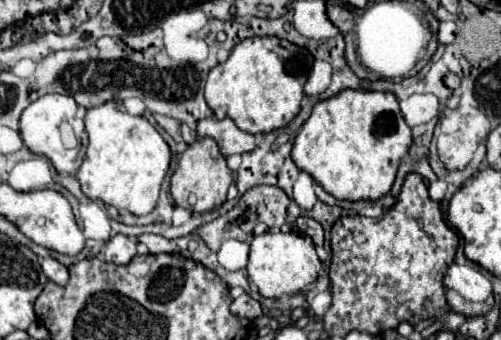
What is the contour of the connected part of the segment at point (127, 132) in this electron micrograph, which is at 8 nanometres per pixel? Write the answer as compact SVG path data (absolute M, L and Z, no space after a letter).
M106 102L90 108L86 112L85 130L90 144L76 174L82 192L92 200L128 210L134 216L150 214L170 166L170 148L158 130L144 116L128 114L120 102Z

